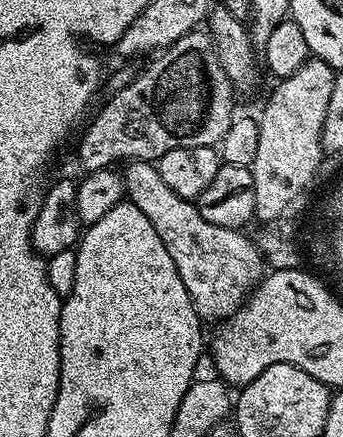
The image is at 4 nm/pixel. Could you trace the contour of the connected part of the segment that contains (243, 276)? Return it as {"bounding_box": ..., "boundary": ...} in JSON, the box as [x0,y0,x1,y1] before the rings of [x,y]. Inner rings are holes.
{"bounding_box":[121,160,265,320],"boundary":[[[131,160],[122,167],[121,173],[126,201],[141,208],[141,212],[145,212],[145,217],[149,219],[149,224],[157,228],[157,236],[161,236],[161,244],[165,244],[169,256],[173,256],[173,264],[177,264],[177,273],[185,283],[185,292],[189,292],[200,319],[222,320],[238,310],[265,277],[265,263],[256,243],[250,237],[247,239],[242,229],[230,230],[221,228],[221,224],[209,224],[209,220],[201,216],[194,201],[177,196],[177,192],[173,192],[173,188],[169,188],[169,184],[161,180],[158,165]]]}

